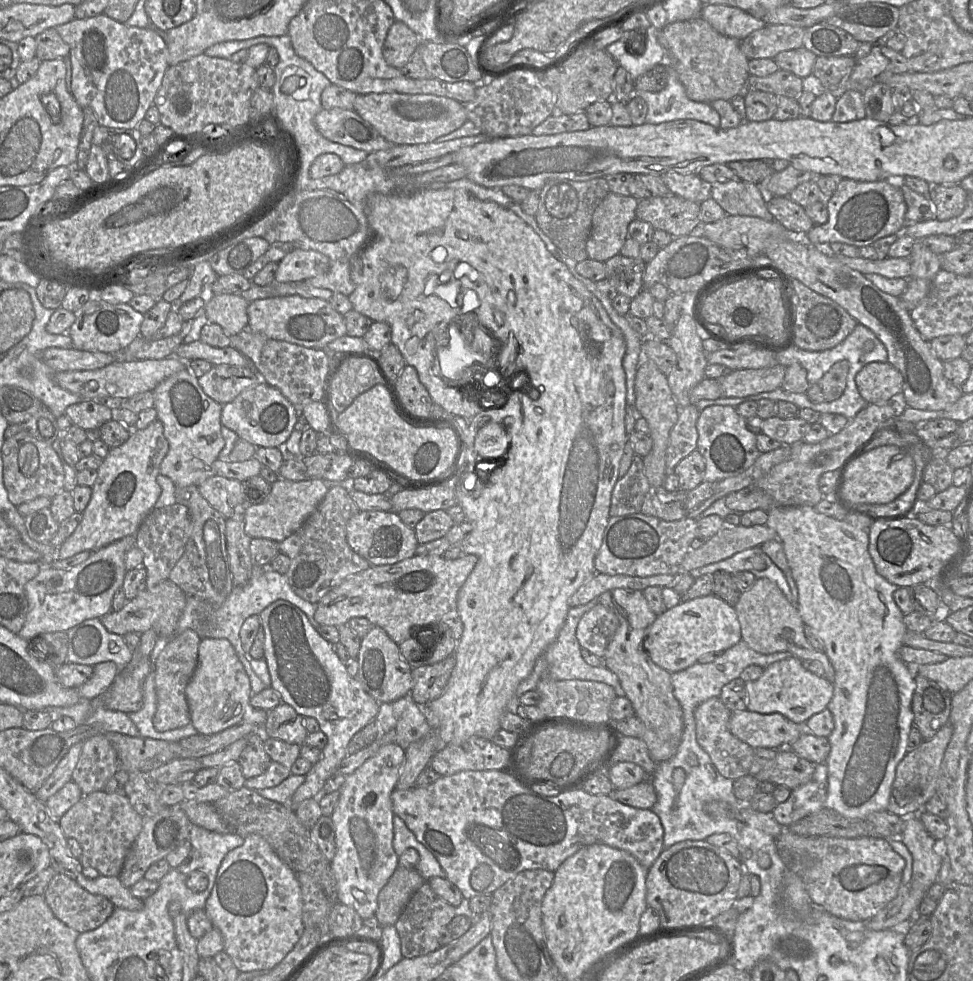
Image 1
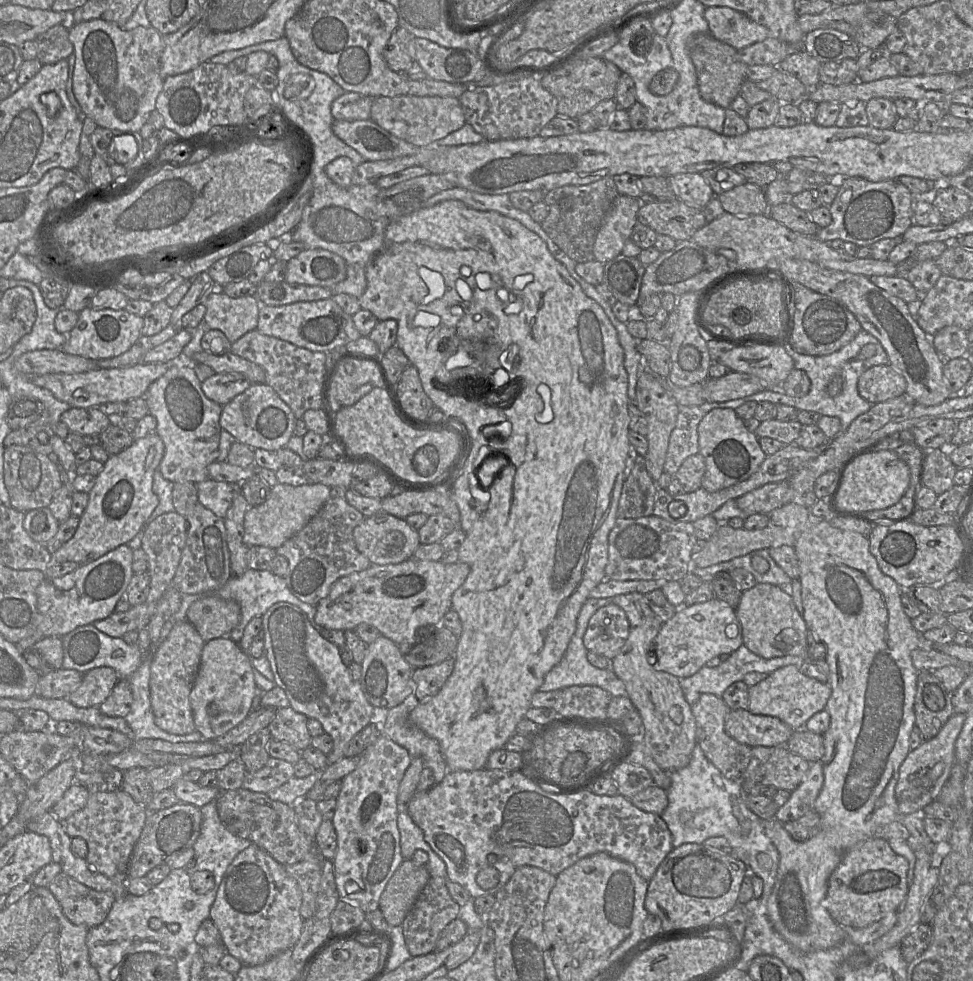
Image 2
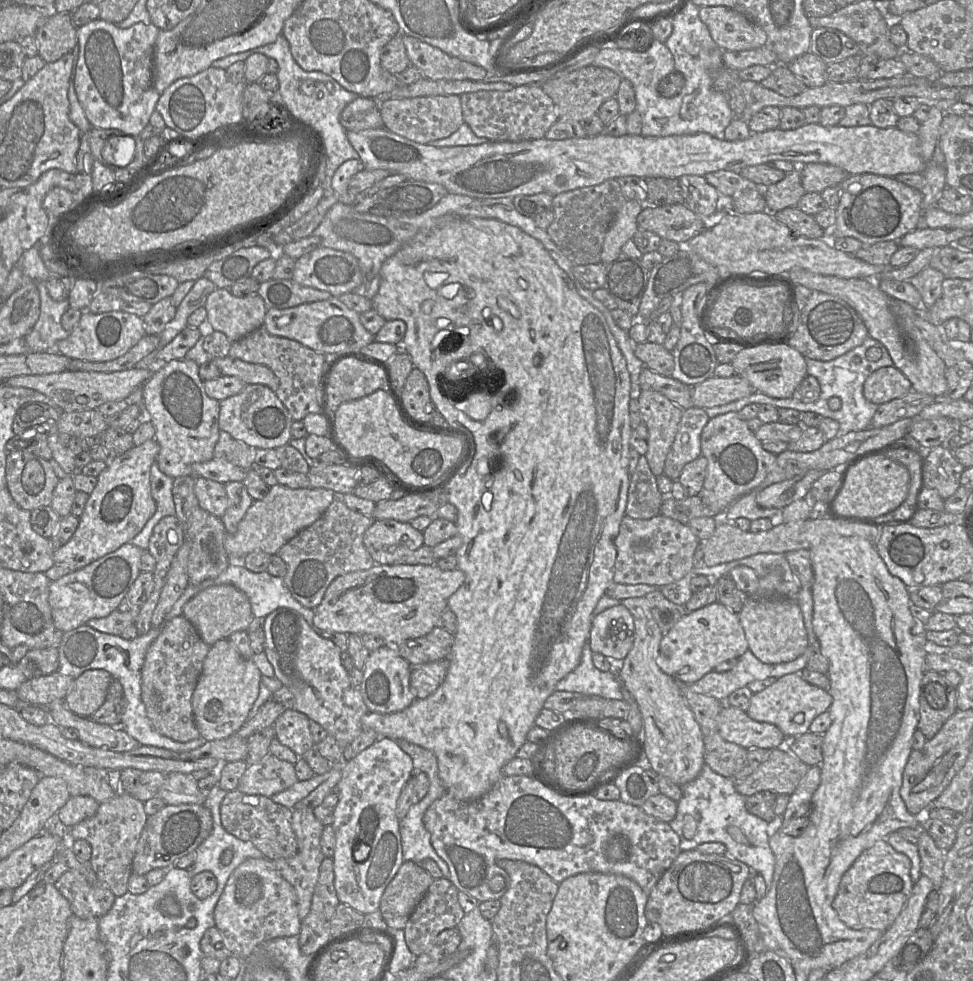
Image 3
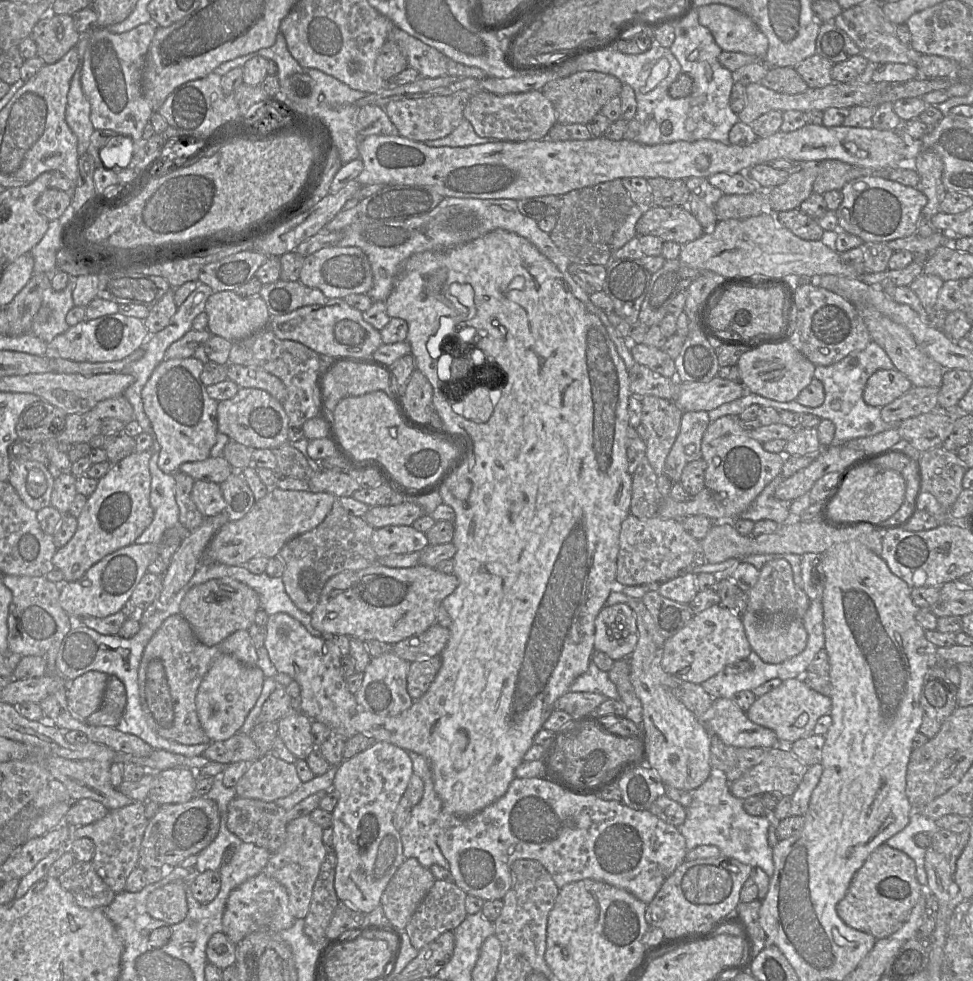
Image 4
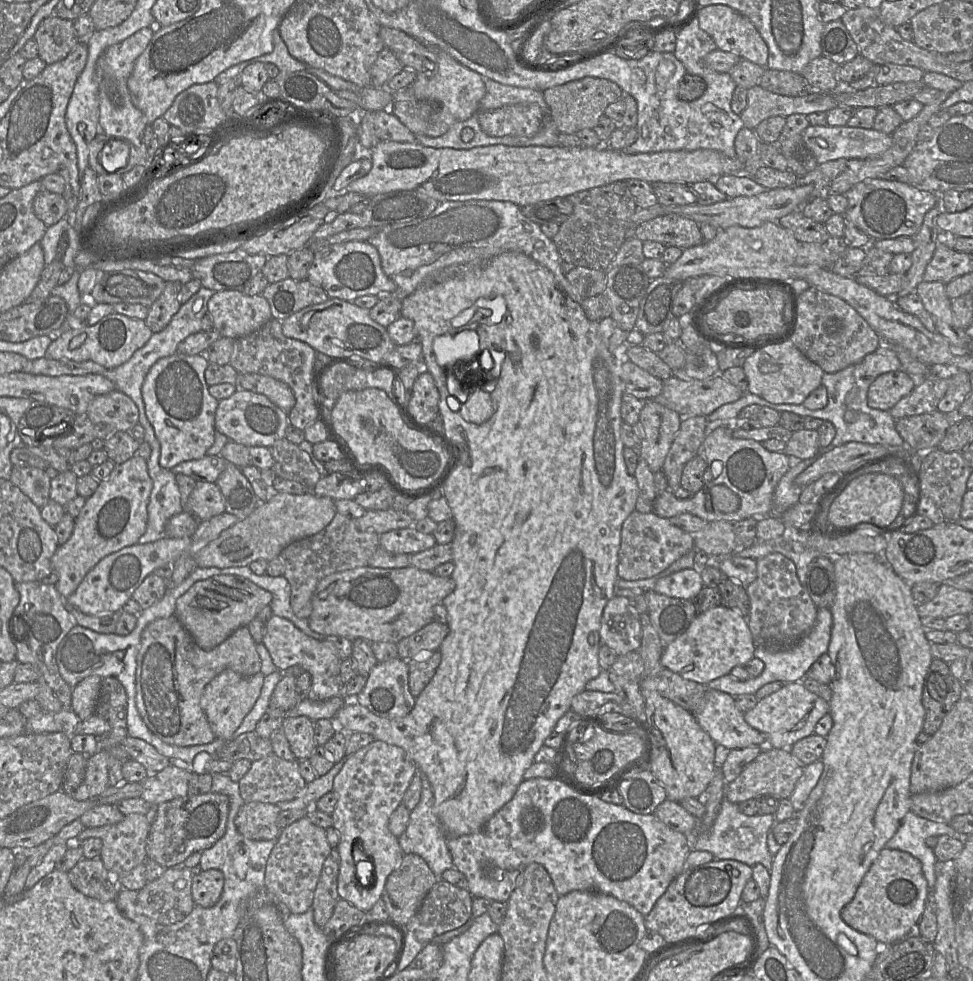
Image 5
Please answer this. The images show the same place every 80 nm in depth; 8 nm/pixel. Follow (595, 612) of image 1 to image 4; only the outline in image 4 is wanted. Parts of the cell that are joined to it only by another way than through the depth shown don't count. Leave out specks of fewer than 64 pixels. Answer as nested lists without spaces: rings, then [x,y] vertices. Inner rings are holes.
[[[627,603],[605,605],[595,619],[594,650],[607,654],[614,661],[628,658],[638,640],[638,629],[634,611]]]

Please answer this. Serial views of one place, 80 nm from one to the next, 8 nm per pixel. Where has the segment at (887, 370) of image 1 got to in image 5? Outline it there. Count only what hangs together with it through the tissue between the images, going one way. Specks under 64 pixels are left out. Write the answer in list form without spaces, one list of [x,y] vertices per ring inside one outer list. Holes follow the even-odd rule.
[[[902,370],[880,374],[869,386],[867,404],[873,409],[889,411],[912,392],[917,381]]]

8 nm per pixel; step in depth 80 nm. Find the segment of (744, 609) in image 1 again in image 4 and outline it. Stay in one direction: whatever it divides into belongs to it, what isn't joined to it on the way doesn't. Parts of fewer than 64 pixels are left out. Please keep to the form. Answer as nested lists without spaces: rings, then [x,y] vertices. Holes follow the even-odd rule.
[[[750,611],[740,617],[751,649],[765,663],[782,663],[800,654],[807,645],[807,632],[800,618],[759,617]]]

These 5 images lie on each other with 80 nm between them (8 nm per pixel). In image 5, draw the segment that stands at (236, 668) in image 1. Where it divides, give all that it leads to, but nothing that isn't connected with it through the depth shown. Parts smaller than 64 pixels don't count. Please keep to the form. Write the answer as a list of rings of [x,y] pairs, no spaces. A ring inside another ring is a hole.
[[[226,669],[206,685],[201,697],[201,708],[216,739],[229,741],[232,738],[234,732],[259,698],[264,677],[261,672],[253,676],[242,676],[230,669]]]

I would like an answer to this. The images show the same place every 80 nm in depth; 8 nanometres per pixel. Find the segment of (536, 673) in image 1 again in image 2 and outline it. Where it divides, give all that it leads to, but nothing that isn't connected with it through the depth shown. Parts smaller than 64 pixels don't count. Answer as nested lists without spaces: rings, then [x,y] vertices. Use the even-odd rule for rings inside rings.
[[[612,597],[608,598],[588,598],[583,604],[578,618],[576,631],[573,634],[568,647],[560,660],[545,676],[543,684],[540,686],[540,691],[562,690],[570,686],[598,686],[607,691],[612,697],[627,696],[627,691],[624,683],[610,667],[599,669],[593,666],[587,659],[587,649],[583,643],[583,635],[587,629],[588,623],[592,615],[602,606],[612,603]]]

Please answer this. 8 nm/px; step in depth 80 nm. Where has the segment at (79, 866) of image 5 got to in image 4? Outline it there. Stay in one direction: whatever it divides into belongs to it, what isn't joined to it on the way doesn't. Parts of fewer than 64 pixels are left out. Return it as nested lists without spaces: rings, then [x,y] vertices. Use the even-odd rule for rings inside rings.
[[[75,862],[57,879],[85,909],[106,908],[116,895],[99,877],[91,862]]]

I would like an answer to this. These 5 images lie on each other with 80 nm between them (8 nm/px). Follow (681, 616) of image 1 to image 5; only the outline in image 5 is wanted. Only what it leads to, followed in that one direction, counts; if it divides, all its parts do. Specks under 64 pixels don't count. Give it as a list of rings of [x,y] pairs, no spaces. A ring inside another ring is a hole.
[[[719,605],[697,614],[687,630],[664,647],[661,665],[683,679],[707,685],[754,658],[755,648],[747,618],[737,610]]]

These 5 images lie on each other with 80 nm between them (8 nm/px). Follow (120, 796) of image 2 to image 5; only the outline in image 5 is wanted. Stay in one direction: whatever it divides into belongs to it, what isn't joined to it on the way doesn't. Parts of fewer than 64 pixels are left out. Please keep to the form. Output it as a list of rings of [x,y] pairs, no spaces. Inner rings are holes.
[[[129,814],[117,824],[106,825],[95,828],[84,828],[76,837],[75,843],[89,838],[99,838],[102,841],[102,849],[99,858],[105,868],[117,879],[120,880],[132,869],[146,861],[146,843],[150,831],[150,824],[142,814]]]

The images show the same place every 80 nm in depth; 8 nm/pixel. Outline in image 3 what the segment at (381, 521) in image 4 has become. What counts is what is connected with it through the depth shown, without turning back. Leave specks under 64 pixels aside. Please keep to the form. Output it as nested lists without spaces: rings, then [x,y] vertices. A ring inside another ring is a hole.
[[[405,495],[397,500],[381,500],[376,503],[372,518],[374,520],[393,519],[410,522],[419,516],[436,517],[440,503],[435,503],[421,495]]]

